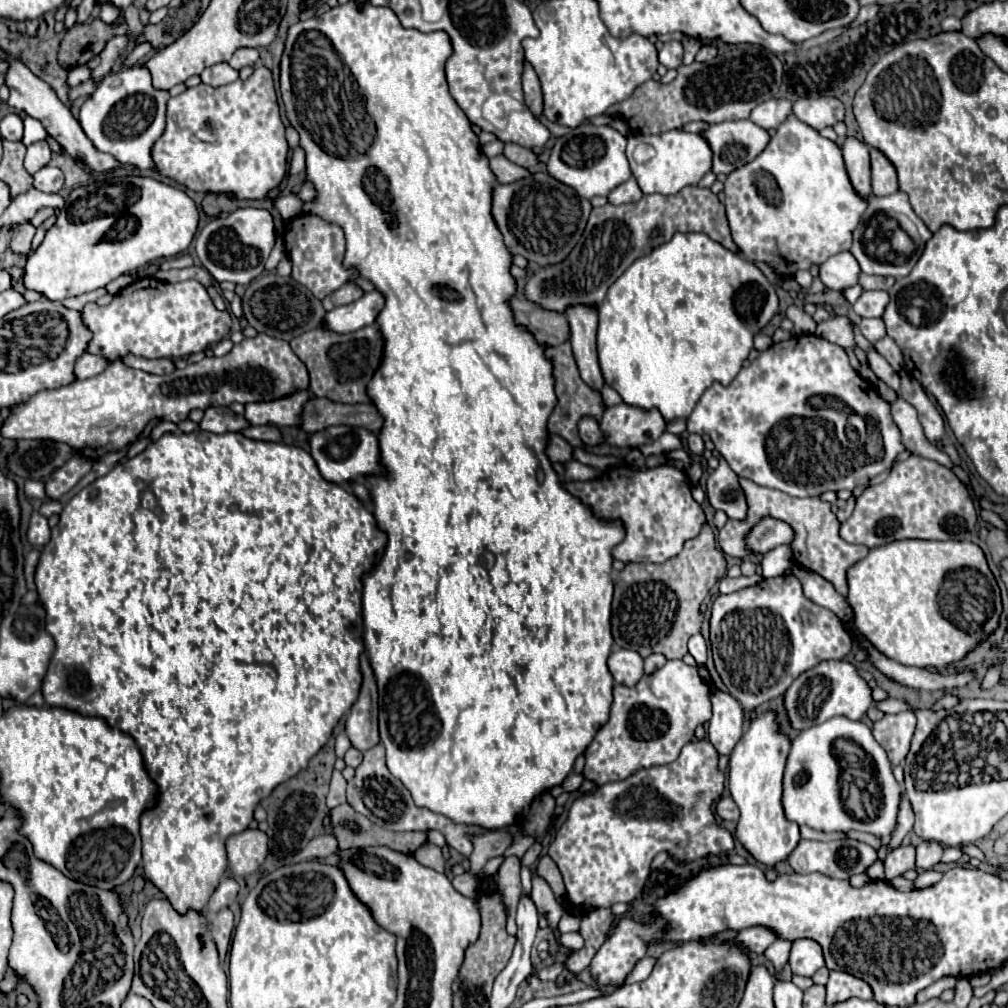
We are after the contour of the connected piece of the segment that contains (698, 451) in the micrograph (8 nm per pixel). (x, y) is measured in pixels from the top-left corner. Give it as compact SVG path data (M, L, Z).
M691 433L691 435L689 435L689 439L687 439L687 449L689 449L689 453L691 453L691 455L695 455L695 457L703 457L703 451L705 451L703 439L701 439L699 435Z

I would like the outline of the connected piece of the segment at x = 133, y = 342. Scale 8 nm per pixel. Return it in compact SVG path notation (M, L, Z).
M153 277L139 279L119 291L107 307L87 303L81 311L81 319L93 333L87 353L99 355L111 363L123 359L127 353L145 359L187 357L219 343L231 329L229 313L217 311L205 287L195 279L179 283L165 283Z

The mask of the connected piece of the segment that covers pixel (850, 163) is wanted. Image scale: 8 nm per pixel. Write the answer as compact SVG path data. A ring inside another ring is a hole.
M847 137L843 145L843 159L847 167L847 175L855 193L865 201L871 195L871 177L869 177L869 151L867 145Z

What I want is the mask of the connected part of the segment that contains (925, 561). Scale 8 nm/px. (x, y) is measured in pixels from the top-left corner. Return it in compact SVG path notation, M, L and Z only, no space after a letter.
M905 539L905 541L893 541L887 543L885 547L875 547L865 559L861 559L859 563L855 563L849 571L847 571L847 579L849 579L849 595L847 601L853 607L855 613L855 625L857 629L889 659L895 659L903 665L913 665L913 667L947 667L951 663L961 661L967 653L971 653L973 649L979 647L979 643L987 641L987 637L991 633L997 631L999 627L999 617L1003 613L1003 603L1001 603L1001 591L999 585L987 565L987 557L983 553L983 549L971 541L921 541L921 539Z

